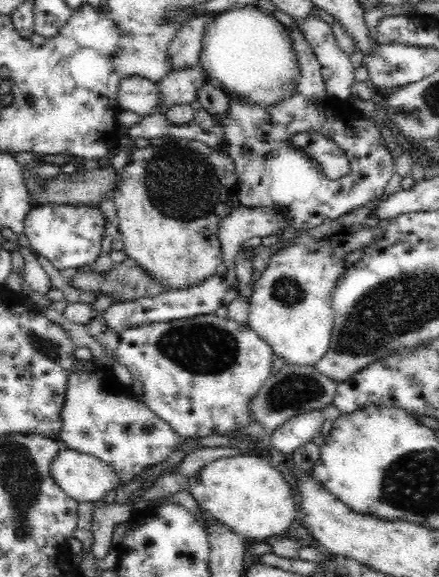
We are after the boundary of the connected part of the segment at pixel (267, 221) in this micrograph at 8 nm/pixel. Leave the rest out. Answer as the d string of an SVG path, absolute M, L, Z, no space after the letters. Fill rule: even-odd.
M240 206L219 222L218 240L222 262L227 267L234 264L244 243L250 238L278 236L284 228L283 217L277 209Z

